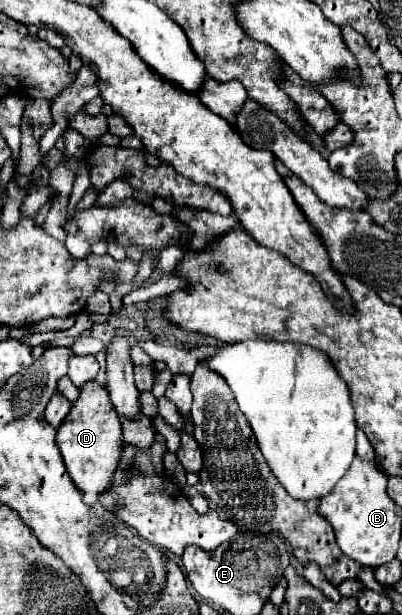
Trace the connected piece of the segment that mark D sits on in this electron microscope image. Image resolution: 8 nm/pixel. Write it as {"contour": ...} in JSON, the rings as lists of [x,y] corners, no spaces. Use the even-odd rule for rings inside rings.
{"contour":[[[89,381],[89,385],[81,389],[79,399],[73,403],[61,429],[57,429],[57,443],[73,483],[83,491],[83,501],[93,507],[99,495],[109,487],[109,481],[113,481],[123,443],[121,421],[117,419],[117,413],[113,413],[113,405],[109,405],[107,387],[97,381]]]}

